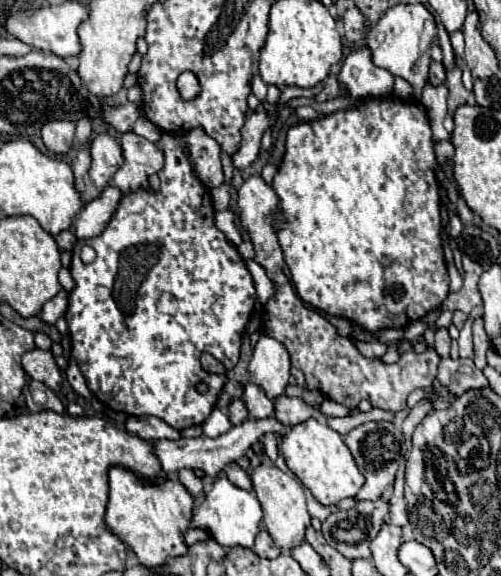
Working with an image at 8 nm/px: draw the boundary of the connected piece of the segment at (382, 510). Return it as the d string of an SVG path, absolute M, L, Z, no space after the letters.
M361 500L353 510L337 510L323 522L323 536L329 546L345 558L371 558L369 542L377 536L381 524L389 516L387 500Z

